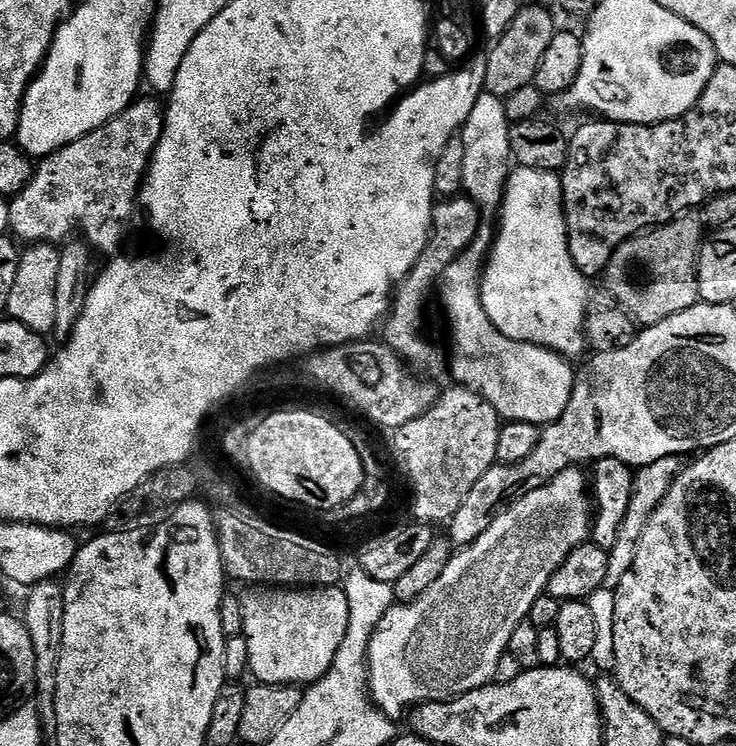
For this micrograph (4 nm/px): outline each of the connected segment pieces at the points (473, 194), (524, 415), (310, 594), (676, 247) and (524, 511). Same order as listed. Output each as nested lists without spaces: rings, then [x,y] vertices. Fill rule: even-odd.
[[[481,92],[474,110],[470,110],[470,118],[466,118],[462,129],[462,139],[466,150],[462,166],[463,191],[467,199],[476,203],[481,213],[499,213],[504,203],[504,187],[508,185],[508,173],[512,160],[511,129],[512,124],[504,109],[504,100],[489,92]]]
[[[488,226],[481,227],[480,231],[476,233],[475,238],[472,240],[471,246],[462,253],[456,261],[448,267],[442,277],[442,292],[444,288],[444,312],[448,315],[448,324],[452,327],[452,356],[450,352],[450,372],[452,368],[452,376],[457,385],[468,388],[470,391],[476,392],[480,395],[487,404],[496,408],[497,413],[501,418],[508,422],[515,422],[518,424],[537,424],[539,426],[547,426],[556,421],[560,415],[566,410],[566,406],[570,402],[570,394],[572,387],[576,385],[576,372],[571,368],[569,361],[565,357],[559,356],[557,352],[551,352],[549,348],[539,348],[537,344],[523,344],[517,340],[506,338],[503,334],[496,329],[494,322],[490,322],[490,318],[486,318],[486,310],[482,306],[482,298],[480,297],[480,277],[484,270],[486,257],[494,243],[493,229],[488,229]]]
[[[273,587],[271,590],[248,590],[248,593],[243,593],[242,596],[242,618],[244,619],[244,640],[246,646],[249,647],[249,660],[248,667],[250,669],[251,675],[256,675],[255,679],[261,684],[294,684],[297,686],[311,686],[316,683],[316,681],[322,679],[326,673],[330,670],[330,666],[334,662],[334,654],[338,654],[338,646],[342,646],[342,638],[346,638],[346,626],[350,622],[350,606],[346,602],[346,594],[344,593],[343,587],[293,587],[289,590],[287,587]]]
[[[685,214],[678,220],[640,233],[620,246],[604,271],[602,283],[615,303],[629,313],[637,325],[657,324],[701,303],[698,274],[700,249],[706,225],[699,215]]]
[[[573,466],[562,470],[549,484],[544,484],[538,490],[526,494],[520,500],[514,501],[509,508],[504,509],[499,516],[495,516],[492,525],[482,534],[474,543],[469,544],[467,548],[459,549],[453,555],[452,561],[442,570],[442,578],[426,590],[424,596],[419,596],[410,604],[393,603],[392,609],[378,622],[376,632],[372,635],[372,641],[368,647],[368,690],[372,693],[372,700],[376,703],[380,711],[388,715],[388,719],[396,722],[399,716],[409,711],[418,704],[429,704],[430,702],[442,702],[443,700],[455,700],[456,697],[466,694],[470,690],[484,688],[487,684],[494,681],[494,670],[498,670],[498,662],[508,651],[510,634],[522,621],[528,619],[528,612],[536,604],[536,599],[545,595],[550,578],[568,558],[570,554],[583,544],[589,543],[592,535],[592,522],[594,519],[594,501],[590,495],[590,480],[587,475],[584,476],[579,467]]]

